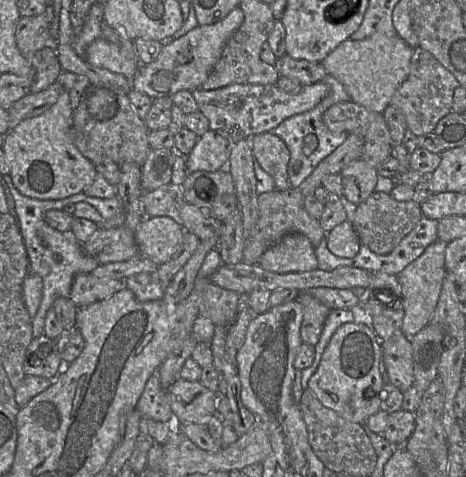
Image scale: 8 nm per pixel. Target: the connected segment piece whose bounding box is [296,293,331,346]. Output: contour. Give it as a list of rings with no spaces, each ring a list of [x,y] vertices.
[[[301,293],[296,300],[303,306],[301,340],[303,344],[315,346],[320,339],[325,320],[331,309],[306,293]]]

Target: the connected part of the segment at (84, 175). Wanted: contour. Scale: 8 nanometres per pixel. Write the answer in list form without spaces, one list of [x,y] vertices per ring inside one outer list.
[[[64,90],[57,101],[39,116],[21,121],[10,129],[1,148],[10,167],[13,185],[24,196],[39,200],[57,200],[82,193],[98,172],[70,138],[73,112],[69,92]]]

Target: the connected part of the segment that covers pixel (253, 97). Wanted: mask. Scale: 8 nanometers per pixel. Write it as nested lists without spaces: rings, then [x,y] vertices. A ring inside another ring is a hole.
[[[323,81],[302,86],[296,94],[287,93],[276,84],[232,84],[216,90],[206,91],[199,88],[192,91],[199,111],[209,121],[210,129],[229,137],[233,143],[271,132],[286,119],[313,109],[328,93],[329,87]]]

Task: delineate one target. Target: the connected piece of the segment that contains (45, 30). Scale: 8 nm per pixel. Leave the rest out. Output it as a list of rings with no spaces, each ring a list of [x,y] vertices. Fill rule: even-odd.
[[[48,5],[45,12],[37,16],[23,16],[16,27],[15,40],[21,54],[30,62],[32,55],[44,47],[56,52],[57,40],[50,35],[53,7]]]

